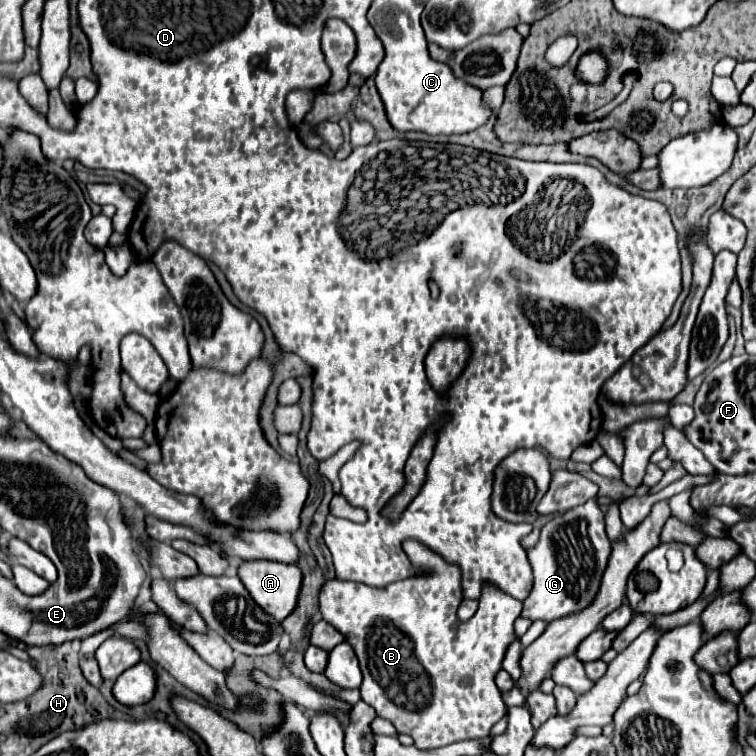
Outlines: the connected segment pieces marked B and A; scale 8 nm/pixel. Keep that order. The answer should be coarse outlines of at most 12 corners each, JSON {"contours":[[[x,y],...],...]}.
{"contours":[[[459,566],[383,588],[327,580],[361,698],[419,750],[485,738],[522,602]],[[243,562],[239,578],[279,624],[295,610],[299,566]]]}

